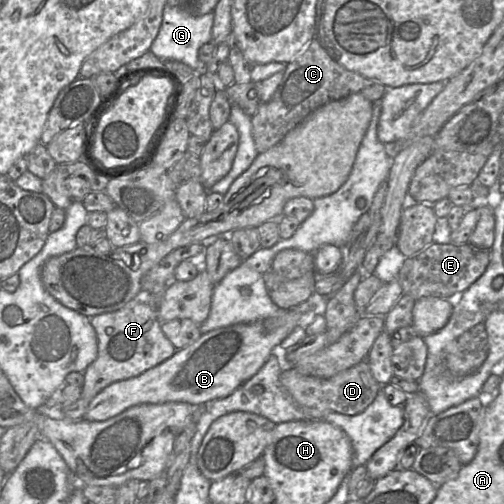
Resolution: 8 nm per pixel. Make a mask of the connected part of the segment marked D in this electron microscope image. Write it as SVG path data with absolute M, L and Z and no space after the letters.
M363 360L328 379L303 375L291 367L282 371L280 381L300 407L346 415L362 413L372 404L382 387L372 375L367 360Z

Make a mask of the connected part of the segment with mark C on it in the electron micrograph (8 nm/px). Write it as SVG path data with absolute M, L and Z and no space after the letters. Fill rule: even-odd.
M313 38L306 48L286 65L283 78L272 98L260 103L255 114L251 116L251 134L255 148L258 153L269 150L311 112L328 102L359 93L375 103L384 96L386 89L383 84L341 66L320 42Z

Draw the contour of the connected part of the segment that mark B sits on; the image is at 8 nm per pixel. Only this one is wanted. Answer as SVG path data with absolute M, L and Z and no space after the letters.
M288 309L274 317L251 323L234 324L204 333L194 343L178 349L172 357L157 366L146 370L138 376L116 381L102 389L90 402L84 418L90 421L105 421L140 404L185 402L199 406L225 398L253 377L267 362L273 349L281 345L283 340L297 326L305 329L314 320L316 315L317 312L315 310L299 313Z

